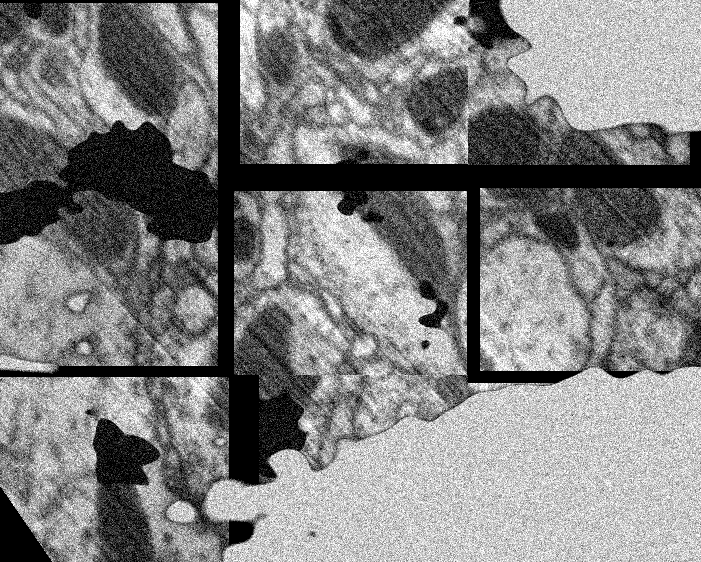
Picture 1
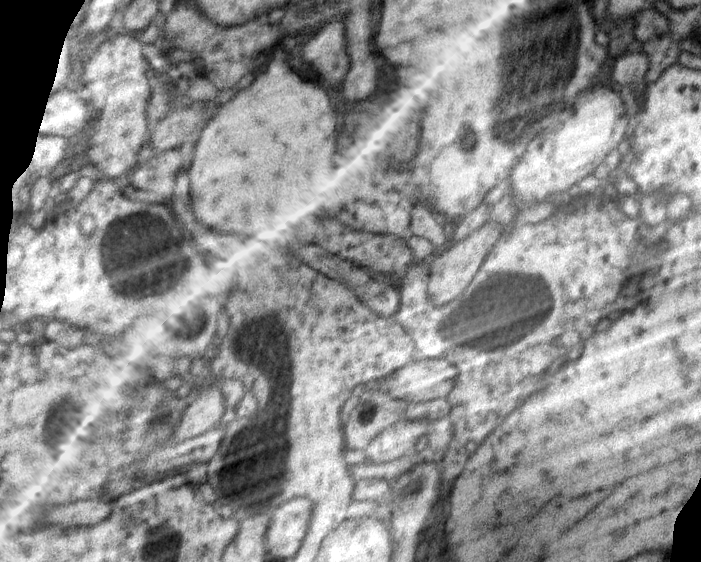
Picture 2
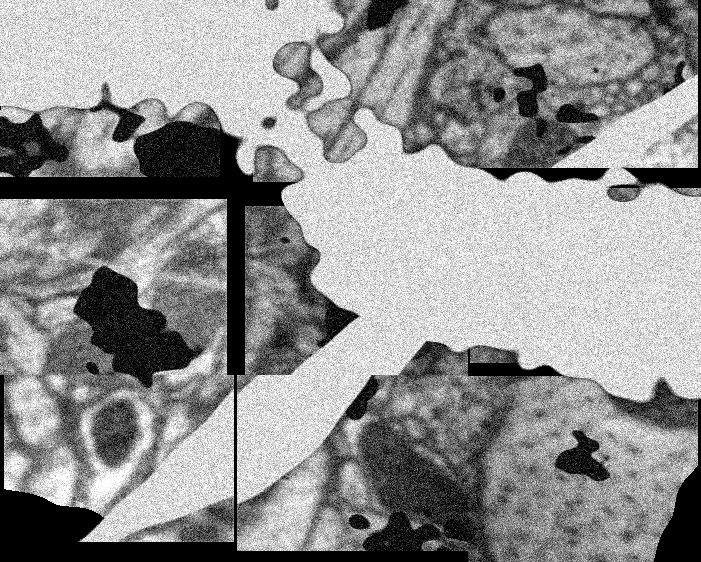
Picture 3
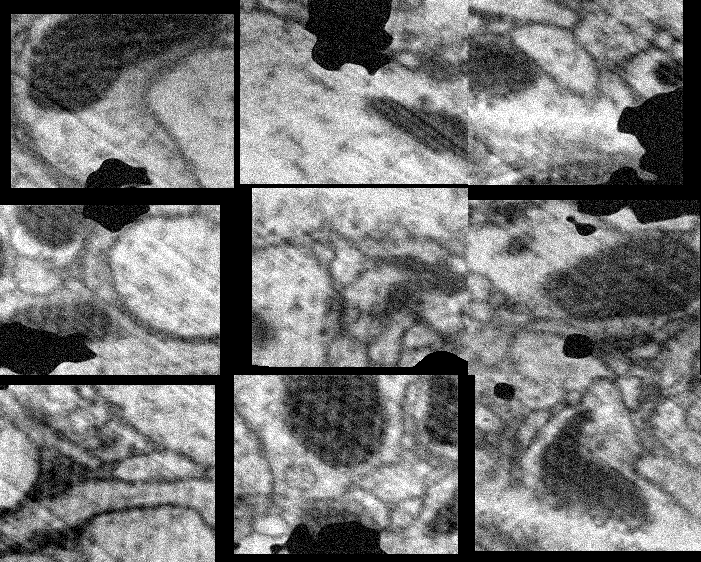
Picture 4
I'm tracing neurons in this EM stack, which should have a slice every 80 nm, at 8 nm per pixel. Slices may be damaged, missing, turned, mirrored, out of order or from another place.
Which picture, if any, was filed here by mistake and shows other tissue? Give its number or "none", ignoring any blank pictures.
3

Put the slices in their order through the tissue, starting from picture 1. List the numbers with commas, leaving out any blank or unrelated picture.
1, 4, 2

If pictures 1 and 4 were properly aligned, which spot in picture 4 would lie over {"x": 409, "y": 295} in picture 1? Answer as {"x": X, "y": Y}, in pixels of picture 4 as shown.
{"x": 113, "y": 359}

